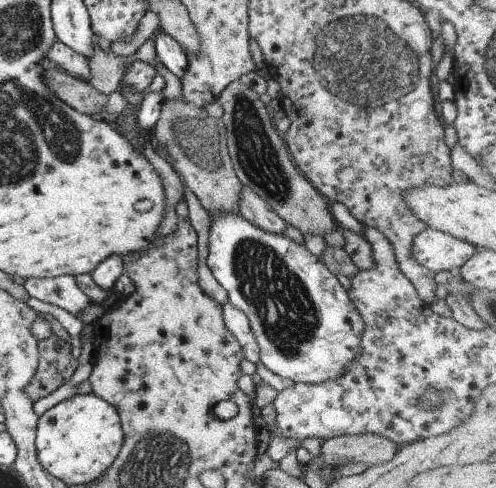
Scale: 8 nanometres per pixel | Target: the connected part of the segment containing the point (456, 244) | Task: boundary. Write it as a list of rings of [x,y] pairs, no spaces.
[[[426,227],[411,243],[415,262],[434,274],[460,269],[476,251],[473,245],[431,227]]]

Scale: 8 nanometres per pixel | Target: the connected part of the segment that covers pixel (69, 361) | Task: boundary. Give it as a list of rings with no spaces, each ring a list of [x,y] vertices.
[[[52,334],[50,338],[37,342],[39,364],[37,372],[27,387],[28,397],[36,403],[54,393],[71,380],[78,362],[71,354],[71,346]]]

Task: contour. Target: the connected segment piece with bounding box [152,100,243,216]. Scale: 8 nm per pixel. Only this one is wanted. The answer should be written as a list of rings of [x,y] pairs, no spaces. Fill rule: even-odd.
[[[166,100],[152,134],[166,149],[167,162],[198,197],[210,216],[214,213],[238,213],[243,185],[236,177],[227,150],[227,131],[221,120],[212,119],[206,110],[182,100]]]

